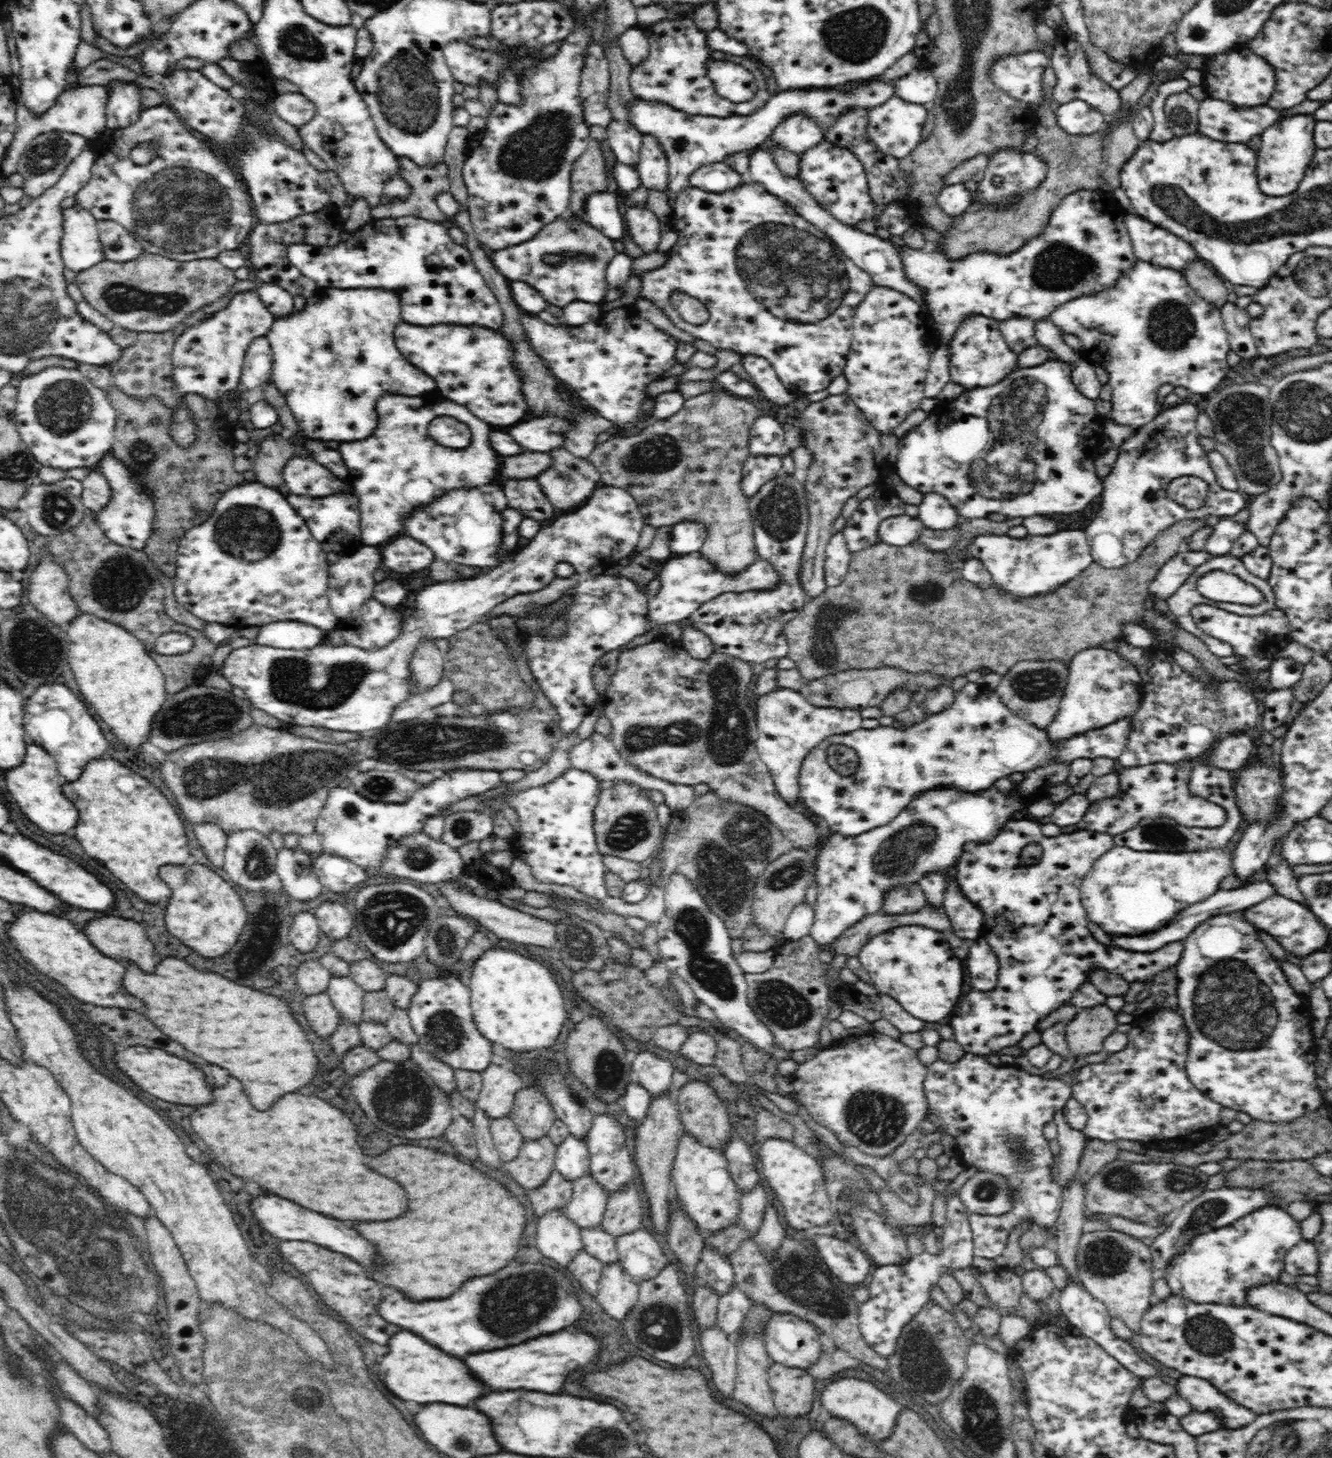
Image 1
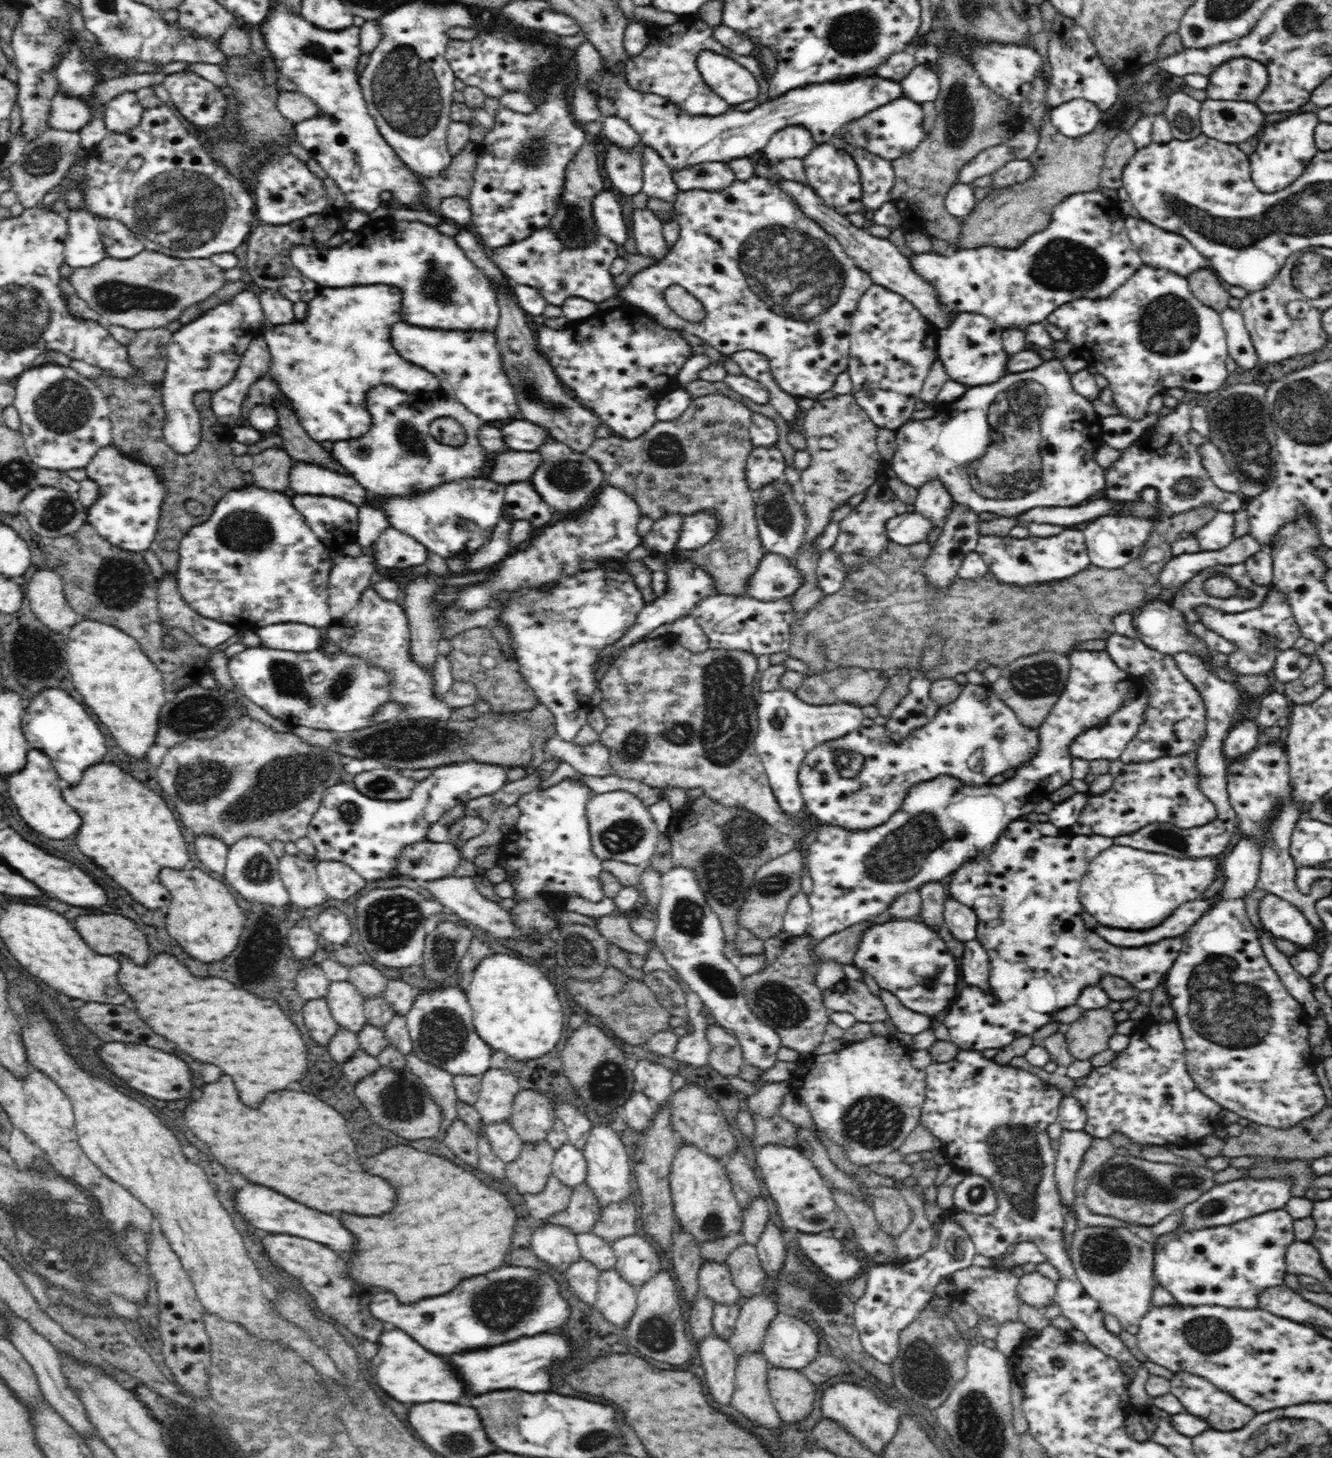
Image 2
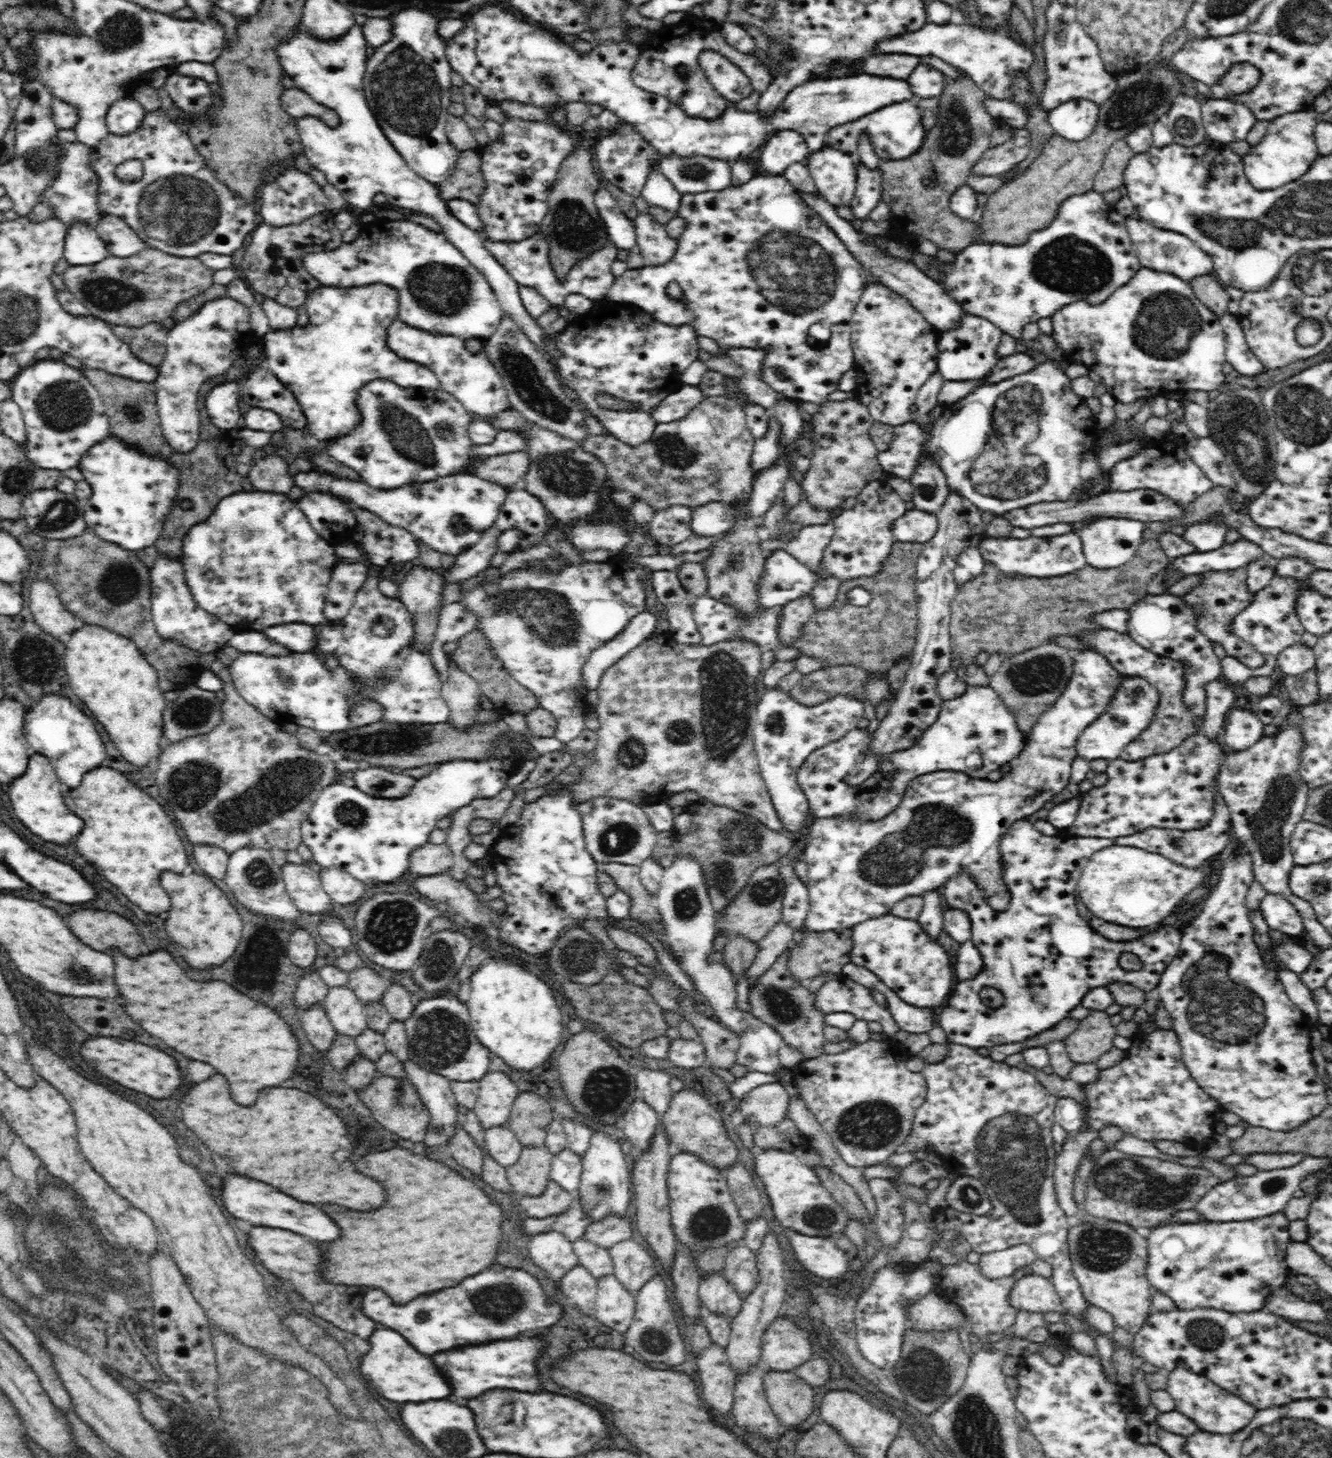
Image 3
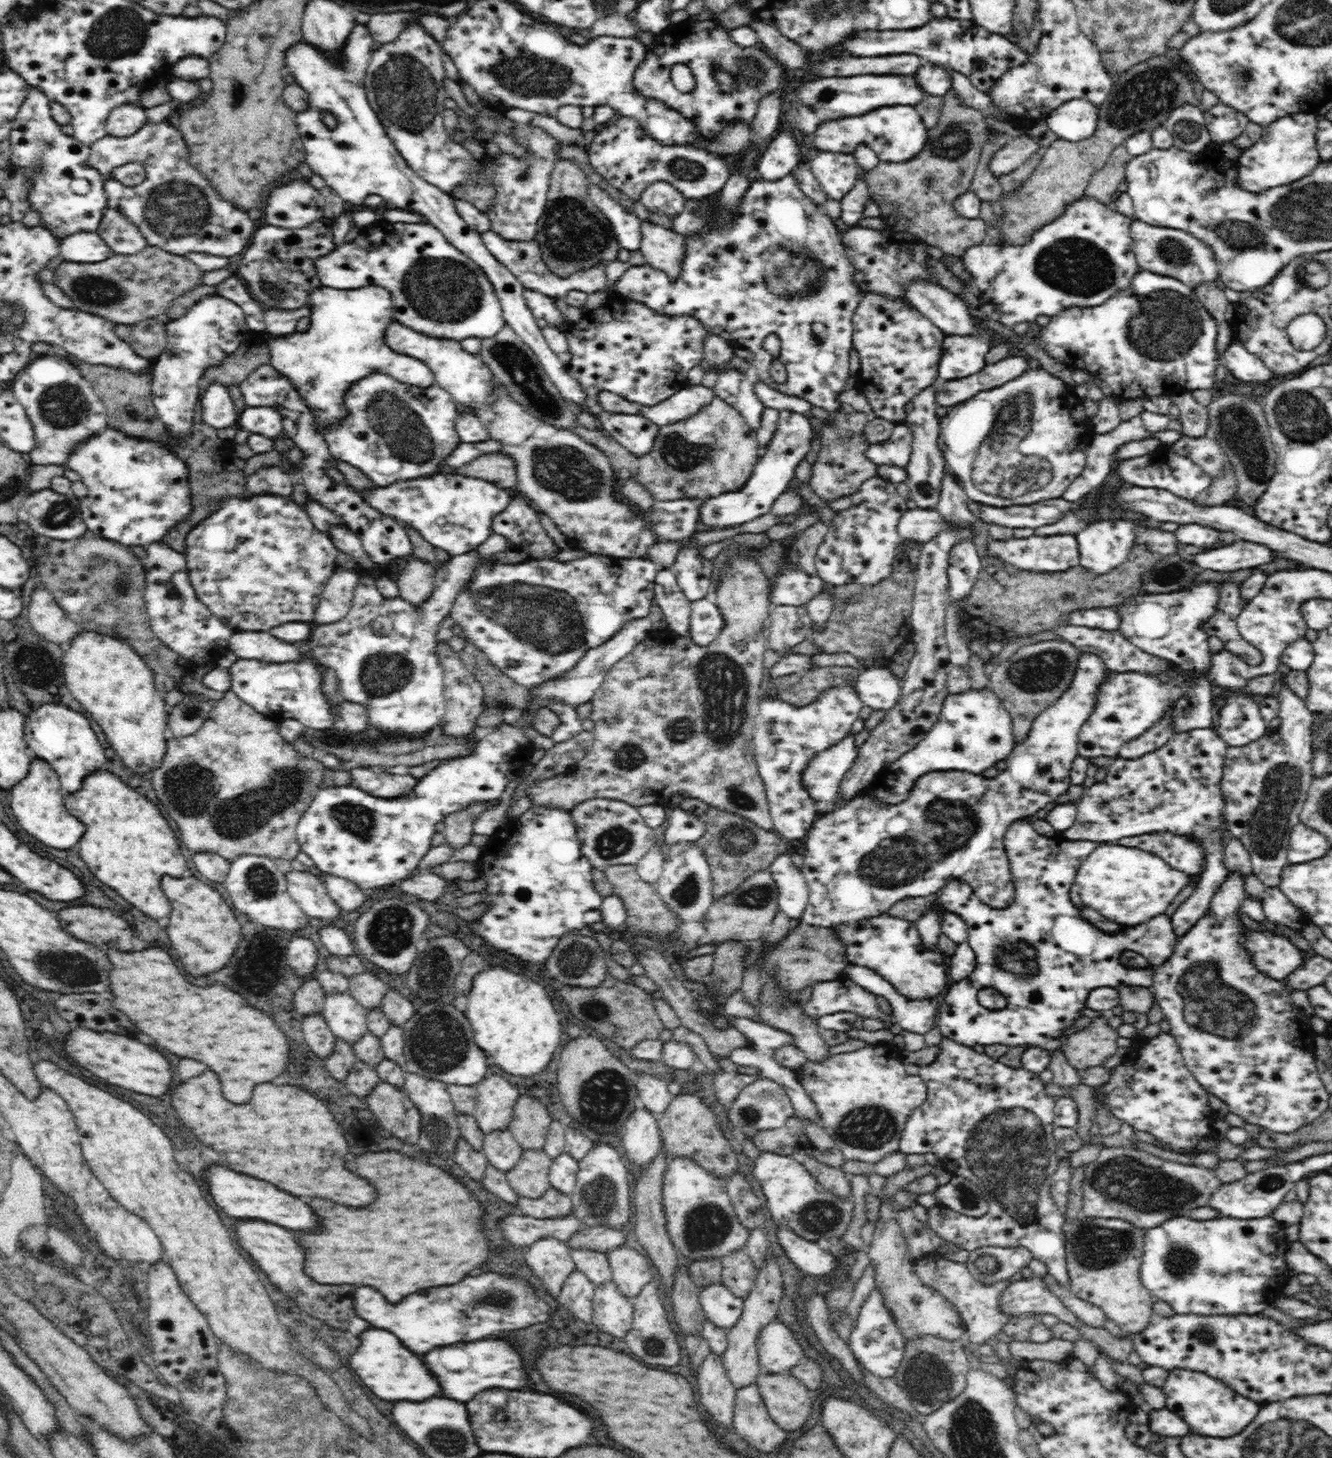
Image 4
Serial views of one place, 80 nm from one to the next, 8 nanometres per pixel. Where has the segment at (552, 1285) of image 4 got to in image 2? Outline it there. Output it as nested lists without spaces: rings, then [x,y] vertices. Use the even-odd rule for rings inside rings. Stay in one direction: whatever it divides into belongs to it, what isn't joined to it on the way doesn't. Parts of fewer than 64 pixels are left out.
[[[541,1224],[534,1234],[532,1234],[532,1250],[541,1261],[556,1268],[560,1272],[565,1272],[567,1268],[581,1260],[581,1254],[576,1242],[576,1234],[571,1230],[558,1226],[557,1224]]]

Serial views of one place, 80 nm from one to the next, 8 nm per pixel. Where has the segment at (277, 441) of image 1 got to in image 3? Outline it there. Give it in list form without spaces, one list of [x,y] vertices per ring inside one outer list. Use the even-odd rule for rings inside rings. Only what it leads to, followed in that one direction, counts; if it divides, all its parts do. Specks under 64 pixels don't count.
[[[260,452],[254,456],[249,473],[252,489],[288,495],[295,485],[294,478],[288,472],[288,460],[276,453]]]

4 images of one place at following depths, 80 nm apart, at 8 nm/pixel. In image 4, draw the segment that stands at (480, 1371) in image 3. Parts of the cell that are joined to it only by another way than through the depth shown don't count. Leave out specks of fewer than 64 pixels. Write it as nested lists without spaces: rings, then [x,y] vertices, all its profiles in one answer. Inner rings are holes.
[[[480,1340],[480,1342],[460,1342],[446,1348],[436,1348],[428,1356],[428,1366],[432,1374],[440,1382],[442,1396],[468,1402],[474,1394],[488,1390],[488,1388],[506,1388],[506,1390],[520,1390],[526,1386],[526,1376],[522,1376],[522,1358],[516,1350],[502,1340]]]

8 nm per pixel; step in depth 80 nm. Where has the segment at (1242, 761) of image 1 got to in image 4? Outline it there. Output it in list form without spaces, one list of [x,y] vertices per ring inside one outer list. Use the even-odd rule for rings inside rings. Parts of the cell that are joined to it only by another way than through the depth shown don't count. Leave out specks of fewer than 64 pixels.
[[[1233,692],[1224,698],[1218,708],[1214,728],[1229,747],[1246,746],[1268,734],[1267,722],[1250,692]]]

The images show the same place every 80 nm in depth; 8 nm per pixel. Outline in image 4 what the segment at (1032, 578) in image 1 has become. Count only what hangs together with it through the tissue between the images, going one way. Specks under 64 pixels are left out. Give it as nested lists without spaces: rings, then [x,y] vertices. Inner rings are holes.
[[[1068,534],[1048,537],[1033,535],[1030,538],[1015,538],[1008,541],[992,539],[992,542],[988,544],[987,552],[988,557],[998,558],[1001,562],[1022,571],[1060,573],[1080,566],[1078,540],[1076,536]]]

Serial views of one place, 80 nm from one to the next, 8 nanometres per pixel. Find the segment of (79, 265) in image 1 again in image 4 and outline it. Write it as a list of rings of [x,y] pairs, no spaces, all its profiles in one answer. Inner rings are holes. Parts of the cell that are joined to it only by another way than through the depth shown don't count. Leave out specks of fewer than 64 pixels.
[[[76,232],[60,241],[60,254],[66,261],[79,263],[100,262],[113,253],[97,232]]]

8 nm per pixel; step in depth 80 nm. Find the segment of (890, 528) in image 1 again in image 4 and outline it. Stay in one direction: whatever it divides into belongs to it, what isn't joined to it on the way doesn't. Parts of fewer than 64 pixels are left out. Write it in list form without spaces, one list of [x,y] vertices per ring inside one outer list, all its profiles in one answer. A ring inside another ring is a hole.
[[[916,508],[900,517],[897,530],[903,541],[923,545],[938,537],[944,530],[954,531],[958,528],[957,522],[945,522],[935,509]]]

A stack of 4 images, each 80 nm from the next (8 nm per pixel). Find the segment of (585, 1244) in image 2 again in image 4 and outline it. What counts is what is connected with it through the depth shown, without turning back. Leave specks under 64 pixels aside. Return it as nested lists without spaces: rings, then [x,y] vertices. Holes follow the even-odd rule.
[[[576,1248],[576,1250],[571,1250],[570,1256],[576,1264],[577,1270],[585,1274],[590,1282],[598,1286],[611,1280],[611,1268],[607,1253]]]

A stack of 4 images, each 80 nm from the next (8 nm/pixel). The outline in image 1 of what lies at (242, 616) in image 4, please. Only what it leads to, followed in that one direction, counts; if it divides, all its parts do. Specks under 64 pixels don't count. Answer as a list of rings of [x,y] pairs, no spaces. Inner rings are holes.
[[[248,481],[241,485],[230,487],[225,494],[217,500],[214,511],[208,515],[206,522],[199,526],[190,528],[185,536],[179,539],[177,543],[177,570],[175,574],[174,596],[181,606],[189,610],[206,623],[218,623],[220,625],[228,625],[235,630],[240,628],[248,628],[248,626],[261,626],[262,624],[270,624],[278,622],[278,620],[296,620],[296,622],[306,622],[310,626],[318,626],[322,630],[332,630],[336,628],[336,622],[340,620],[329,605],[328,580],[329,565],[327,562],[326,551],[322,549],[322,545],[315,540],[310,530],[306,530],[306,522],[302,522],[302,518],[296,514],[296,510],[287,502],[287,498],[280,494],[278,488],[264,486],[258,481]]]

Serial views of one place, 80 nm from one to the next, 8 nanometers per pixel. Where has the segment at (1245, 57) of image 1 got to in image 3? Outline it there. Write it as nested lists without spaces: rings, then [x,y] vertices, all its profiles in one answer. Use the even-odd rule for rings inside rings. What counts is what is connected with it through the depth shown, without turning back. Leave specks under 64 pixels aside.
[[[1239,63],[1226,70],[1221,80],[1211,88],[1211,97],[1220,100],[1234,98],[1238,94],[1246,94],[1254,90],[1260,82],[1260,71],[1252,64]]]

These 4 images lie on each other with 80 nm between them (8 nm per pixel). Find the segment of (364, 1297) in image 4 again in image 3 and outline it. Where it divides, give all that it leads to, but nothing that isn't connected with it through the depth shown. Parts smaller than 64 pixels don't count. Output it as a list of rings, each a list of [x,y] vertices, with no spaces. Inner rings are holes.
[[[488,1270],[466,1278],[454,1288],[422,1294],[404,1306],[394,1304],[382,1290],[366,1290],[362,1310],[376,1322],[388,1328],[402,1330],[400,1334],[422,1354],[436,1354],[464,1344],[480,1344],[490,1340],[512,1338],[526,1330],[546,1328],[562,1316],[562,1301],[548,1299],[538,1279],[522,1270]],[[502,1284],[502,1286],[498,1286]],[[558,1302],[558,1304],[556,1304]],[[420,1314],[420,1322],[418,1316]],[[414,1330],[414,1332],[404,1332]],[[420,1330],[420,1332],[418,1332]]]

